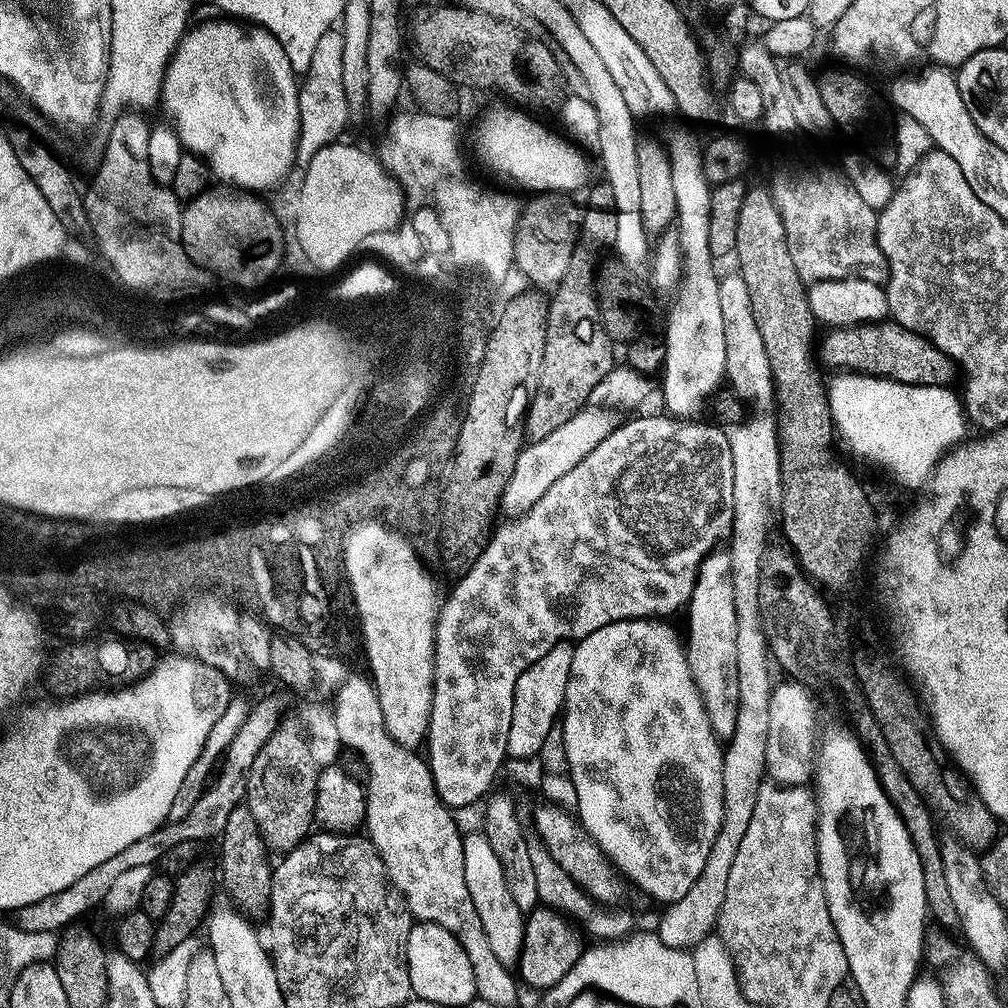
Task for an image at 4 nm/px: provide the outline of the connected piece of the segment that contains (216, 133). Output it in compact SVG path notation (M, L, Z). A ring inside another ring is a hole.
M220 18L224 20L208 20L205 24L189 27L184 33L184 37L180 39L180 45L174 50L174 54L168 60L168 69L164 71L164 81L160 86L159 103L164 104L164 112L169 121L174 125L180 143L191 155L200 157L205 164L208 165L208 171L213 177L216 176L217 181L223 182L225 185L242 188L246 192L255 192L264 194L267 188L276 188L288 176L288 171L294 168L296 161L296 148L299 142L300 134L300 118L299 118L299 92L300 84L298 83L298 73L292 69L290 58L286 58L286 50L282 50L282 46L278 42L278 38L274 38L274 34L270 34L266 29L259 26L249 26L244 22L237 22L232 18ZM259 156L264 156L264 180L247 180L244 176L232 172L232 163L235 160L256 160Z

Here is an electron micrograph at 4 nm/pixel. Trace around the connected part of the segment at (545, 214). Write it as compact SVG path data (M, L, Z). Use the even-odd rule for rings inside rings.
M542 192L531 197L529 204L523 205L520 223L516 225L515 267L529 280L529 285L537 289L555 290L566 274L566 266L570 266L570 254L574 254L574 246L578 239L581 209L571 195L562 192Z

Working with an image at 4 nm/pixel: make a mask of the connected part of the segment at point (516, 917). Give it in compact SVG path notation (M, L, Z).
M476 830L463 837L463 872L466 874L471 901L474 902L486 938L489 939L490 950L501 959L503 965L515 967L523 955L526 916L516 905L505 880L503 866L481 831Z

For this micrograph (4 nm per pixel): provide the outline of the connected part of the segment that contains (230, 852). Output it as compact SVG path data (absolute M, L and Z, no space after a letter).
M245 806L235 808L226 818L226 826L219 837L220 843L220 868L224 871L224 888L233 905L248 918L257 922L269 915L270 897L272 895L273 865L268 865L270 852L265 847L259 828L251 812Z

